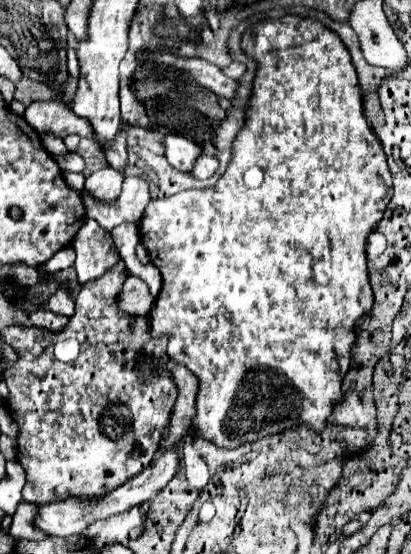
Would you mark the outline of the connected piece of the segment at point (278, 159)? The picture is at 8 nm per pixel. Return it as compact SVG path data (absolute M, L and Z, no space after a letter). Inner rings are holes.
M287 16L283 20L269 20L269 22L257 24L255 30L249 30L243 36L241 44L243 44L245 52L257 60L259 70L257 70L257 76L253 80L253 96L249 102L249 116L247 116L245 126L241 128L241 132L237 134L235 142L233 142L233 158L231 158L229 168L217 180L217 186L213 186L213 188L185 190L185 192L179 192L179 194L163 198L163 200L151 200L147 204L143 216L141 216L141 226L139 226L141 242L145 244L151 262L159 268L159 272L163 276L161 292L157 294L153 308L149 312L149 334L153 338L169 336L167 358L177 362L177 364L183 364L185 368L189 368L199 378L199 392L197 392L197 400L195 400L197 414L193 418L191 432L181 436L181 440L173 448L163 450L161 458L155 460L151 466L147 466L139 476L131 478L121 488L113 490L109 496L105 496L97 502L79 502L79 500L71 498L71 500L51 502L51 504L39 506L37 520L33 520L33 524L37 524L37 528L41 528L41 532L45 532L47 536L55 536L55 538L79 536L95 520L103 520L103 518L109 518L111 514L125 512L131 506L139 506L139 504L149 502L175 476L175 470L179 468L179 460L181 460L179 456L181 456L181 450L183 450L187 436L209 440L209 442L217 444L219 448L225 448L225 444L235 446L237 436L229 436L229 408L247 408L247 428L241 428L241 432L257 432L257 418L259 418L261 428L269 428L269 424L273 424L273 434L283 434L287 430L297 428L297 392L301 392L301 420L305 420L305 426L309 426L313 432L323 432L329 416L333 414L333 406L341 404L341 400L343 400L341 382L351 368L351 348L353 348L355 338L357 338L357 320L373 308L373 292L371 292L369 274L367 274L367 238L377 228L377 224L381 222L383 212L385 212L385 208L393 196L391 172L387 168L381 142L377 140L377 136L373 134L371 126L365 120L363 96L361 96L361 88L357 82L357 72L351 64L351 56L349 56L347 48L343 46L343 42L339 40L337 34L333 34L331 30L321 26L317 20ZM333 334L339 334L341 338L339 340L327 338ZM345 340L349 340L349 346L333 346L333 344L343 344Z

